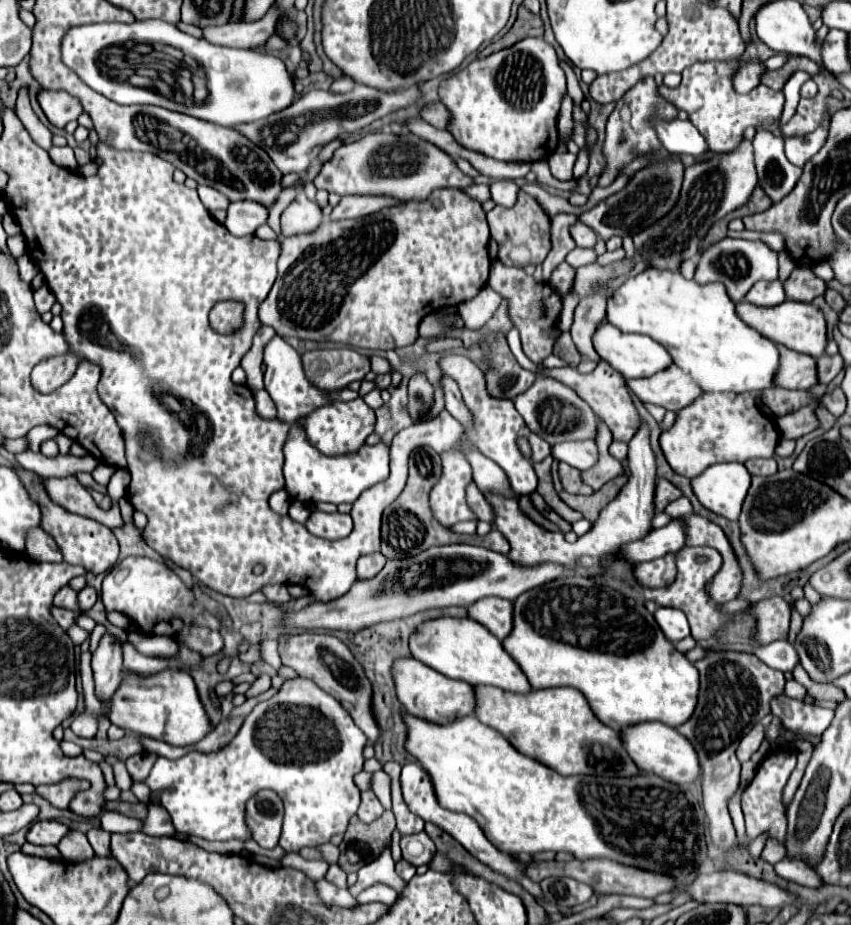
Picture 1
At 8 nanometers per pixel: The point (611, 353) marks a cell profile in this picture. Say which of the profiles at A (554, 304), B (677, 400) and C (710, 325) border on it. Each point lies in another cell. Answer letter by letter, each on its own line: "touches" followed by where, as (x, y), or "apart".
A: apart
B: touches (650, 375)
C: touches (646, 335)

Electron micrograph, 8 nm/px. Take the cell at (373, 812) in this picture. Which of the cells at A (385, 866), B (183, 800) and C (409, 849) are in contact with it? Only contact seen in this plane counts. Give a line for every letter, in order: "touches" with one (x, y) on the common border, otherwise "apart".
A: apart
B: touches (359, 805)
C: apart

